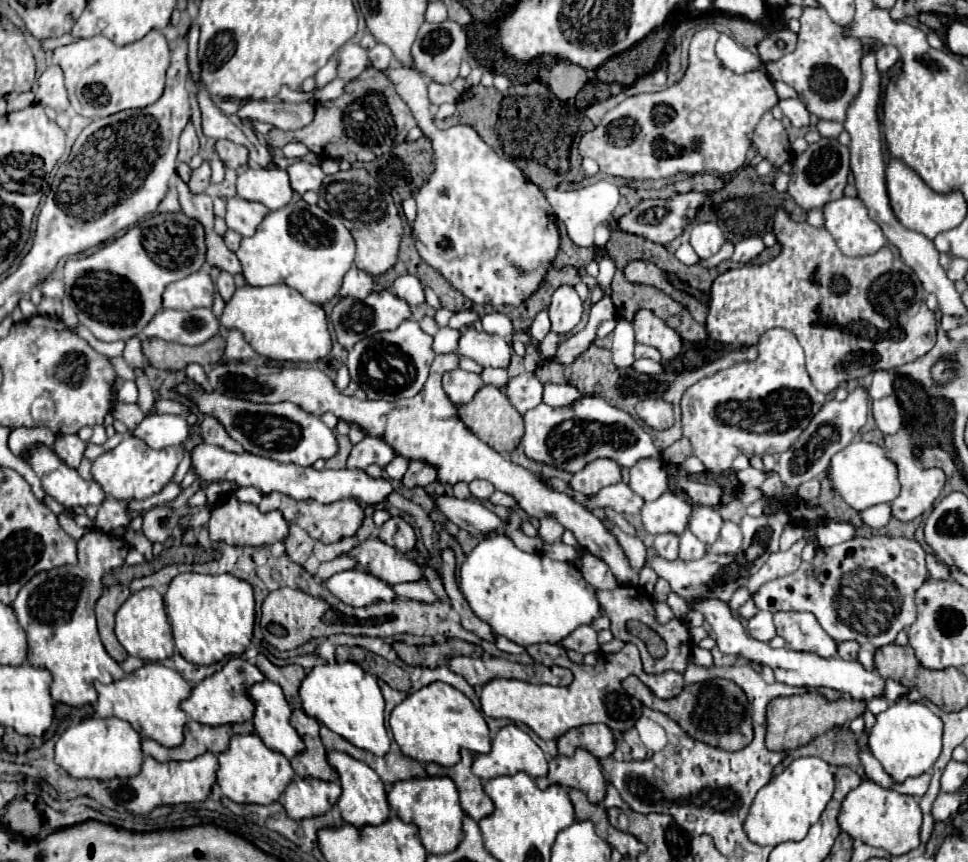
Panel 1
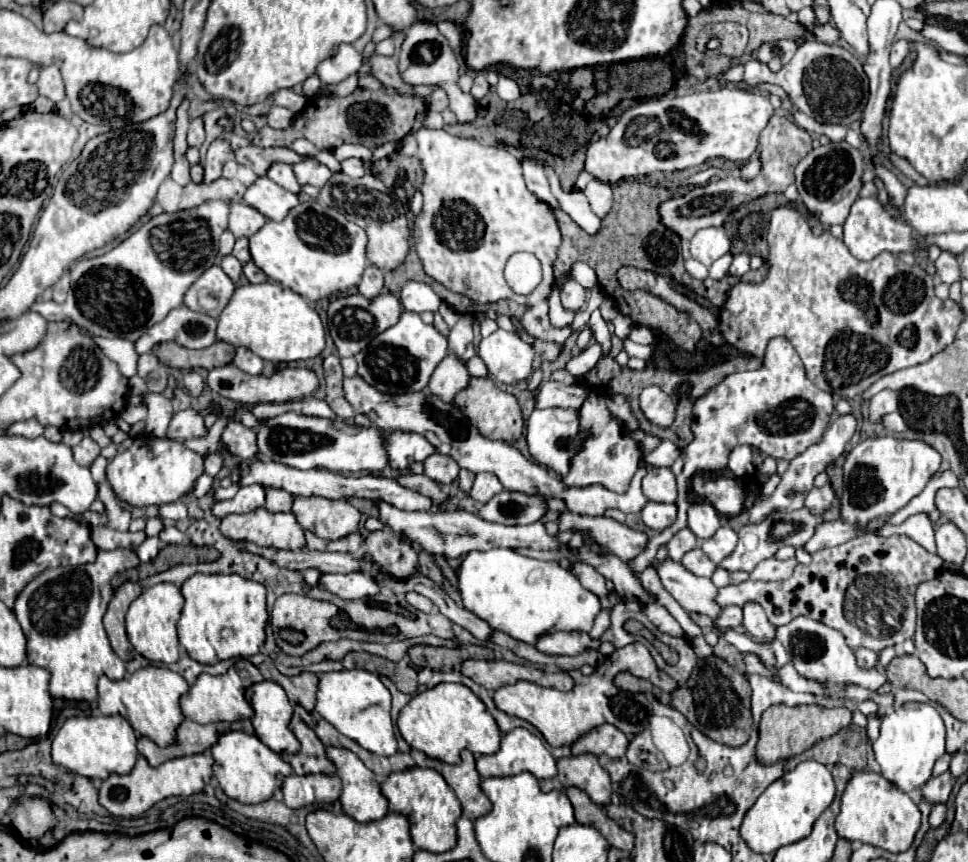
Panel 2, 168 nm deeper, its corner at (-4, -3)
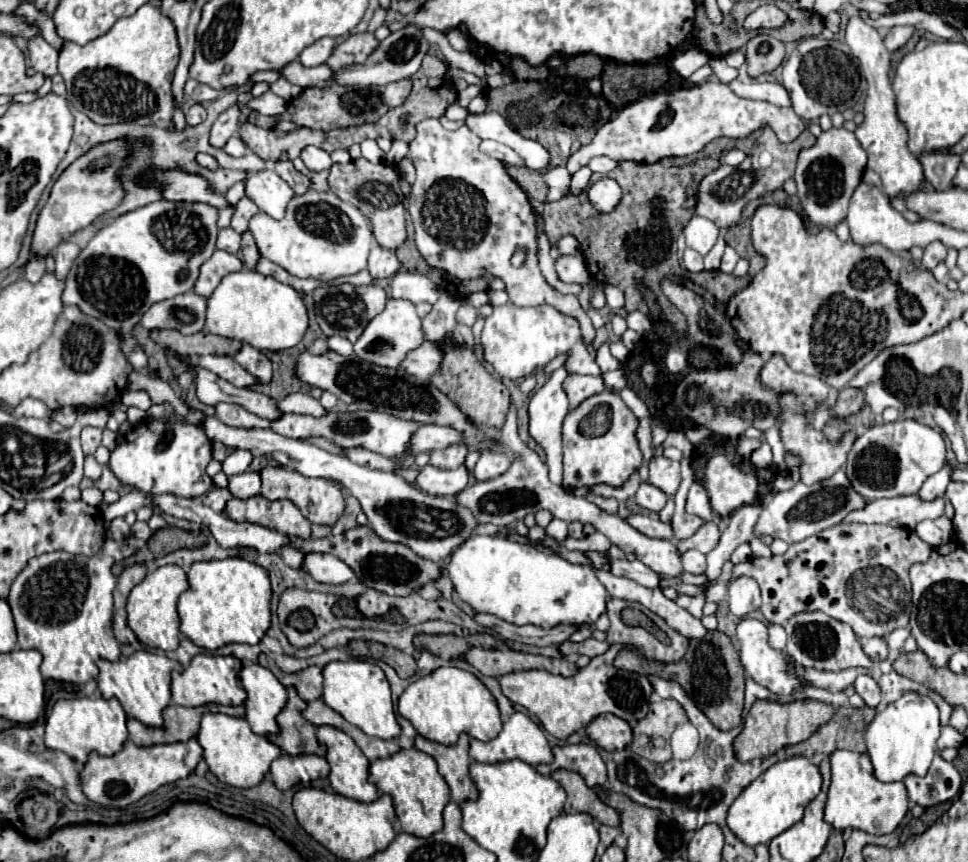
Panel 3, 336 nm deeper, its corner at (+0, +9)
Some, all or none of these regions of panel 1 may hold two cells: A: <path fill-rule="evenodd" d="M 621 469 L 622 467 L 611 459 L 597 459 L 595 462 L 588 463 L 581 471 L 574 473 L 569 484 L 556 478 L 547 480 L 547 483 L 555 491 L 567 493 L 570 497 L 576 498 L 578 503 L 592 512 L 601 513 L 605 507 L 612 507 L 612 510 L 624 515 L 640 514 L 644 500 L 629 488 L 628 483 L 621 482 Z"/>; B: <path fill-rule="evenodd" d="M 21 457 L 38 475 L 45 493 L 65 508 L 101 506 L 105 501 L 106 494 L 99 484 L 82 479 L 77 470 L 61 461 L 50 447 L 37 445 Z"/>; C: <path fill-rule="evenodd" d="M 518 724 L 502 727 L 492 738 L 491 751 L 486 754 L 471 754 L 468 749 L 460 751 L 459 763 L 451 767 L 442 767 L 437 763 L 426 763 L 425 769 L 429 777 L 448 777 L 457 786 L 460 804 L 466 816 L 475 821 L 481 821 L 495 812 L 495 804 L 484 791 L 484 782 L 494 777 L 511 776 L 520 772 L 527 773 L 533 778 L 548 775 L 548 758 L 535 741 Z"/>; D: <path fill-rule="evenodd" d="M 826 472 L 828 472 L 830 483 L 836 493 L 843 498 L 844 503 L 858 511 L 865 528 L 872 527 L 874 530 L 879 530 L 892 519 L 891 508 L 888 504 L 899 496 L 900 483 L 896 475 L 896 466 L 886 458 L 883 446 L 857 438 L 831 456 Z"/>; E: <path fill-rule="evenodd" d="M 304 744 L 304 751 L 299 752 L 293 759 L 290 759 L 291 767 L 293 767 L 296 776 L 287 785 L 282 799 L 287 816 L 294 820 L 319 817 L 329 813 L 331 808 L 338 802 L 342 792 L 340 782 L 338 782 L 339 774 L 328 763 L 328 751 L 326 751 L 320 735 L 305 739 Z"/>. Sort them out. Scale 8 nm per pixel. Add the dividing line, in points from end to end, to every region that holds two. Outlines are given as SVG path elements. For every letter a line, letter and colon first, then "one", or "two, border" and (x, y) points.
A: two, border (620, 482), (605, 486), (591, 497), (586, 497), (573, 490), (569, 484)
B: one
C: two, border (475, 755), (471, 763), (471, 771), (483, 782)
D: two, border (887, 504), (880, 502), (858, 512)
E: two, border (296, 776), (311, 776), (337, 782)

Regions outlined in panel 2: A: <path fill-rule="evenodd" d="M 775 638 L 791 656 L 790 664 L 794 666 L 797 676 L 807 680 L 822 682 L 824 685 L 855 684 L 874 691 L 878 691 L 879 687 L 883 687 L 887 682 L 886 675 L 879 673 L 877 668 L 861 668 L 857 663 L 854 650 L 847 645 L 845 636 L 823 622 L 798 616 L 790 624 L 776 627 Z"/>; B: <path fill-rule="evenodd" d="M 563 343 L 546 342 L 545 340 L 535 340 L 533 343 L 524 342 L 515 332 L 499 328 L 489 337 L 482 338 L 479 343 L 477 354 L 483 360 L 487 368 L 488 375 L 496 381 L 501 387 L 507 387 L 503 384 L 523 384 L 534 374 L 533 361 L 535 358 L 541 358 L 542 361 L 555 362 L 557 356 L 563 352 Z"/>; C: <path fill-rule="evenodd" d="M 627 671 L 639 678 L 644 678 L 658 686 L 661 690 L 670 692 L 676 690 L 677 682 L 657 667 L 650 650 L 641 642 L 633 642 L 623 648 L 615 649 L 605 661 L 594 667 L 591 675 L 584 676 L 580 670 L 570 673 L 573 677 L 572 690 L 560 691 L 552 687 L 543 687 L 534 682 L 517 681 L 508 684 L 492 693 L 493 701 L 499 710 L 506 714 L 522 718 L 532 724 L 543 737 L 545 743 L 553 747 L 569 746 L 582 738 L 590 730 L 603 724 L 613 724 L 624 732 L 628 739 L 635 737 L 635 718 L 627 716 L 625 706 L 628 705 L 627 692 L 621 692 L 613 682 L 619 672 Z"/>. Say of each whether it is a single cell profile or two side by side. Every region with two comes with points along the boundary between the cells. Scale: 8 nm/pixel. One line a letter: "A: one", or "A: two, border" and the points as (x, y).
A: one
B: one
C: one

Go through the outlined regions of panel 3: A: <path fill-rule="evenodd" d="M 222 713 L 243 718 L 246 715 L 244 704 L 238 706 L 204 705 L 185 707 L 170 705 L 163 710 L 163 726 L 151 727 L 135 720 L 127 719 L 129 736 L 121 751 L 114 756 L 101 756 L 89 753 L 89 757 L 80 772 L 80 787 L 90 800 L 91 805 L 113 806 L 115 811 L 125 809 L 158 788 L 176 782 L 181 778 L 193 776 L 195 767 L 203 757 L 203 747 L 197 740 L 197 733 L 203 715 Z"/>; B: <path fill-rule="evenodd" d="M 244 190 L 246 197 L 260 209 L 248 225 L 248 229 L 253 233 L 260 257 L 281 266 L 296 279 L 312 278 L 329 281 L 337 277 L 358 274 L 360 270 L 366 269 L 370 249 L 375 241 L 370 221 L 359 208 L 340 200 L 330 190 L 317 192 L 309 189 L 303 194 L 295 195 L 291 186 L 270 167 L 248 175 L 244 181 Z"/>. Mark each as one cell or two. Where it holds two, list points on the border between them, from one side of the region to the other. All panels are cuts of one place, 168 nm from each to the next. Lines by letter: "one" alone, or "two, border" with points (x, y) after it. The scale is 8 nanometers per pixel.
A: two, border (195, 737), (189, 737), (185, 741), (148, 746), (137, 745), (128, 739)
B: two, border (296, 195), (287, 203), (281, 218), (274, 219), (268, 213), (260, 211)

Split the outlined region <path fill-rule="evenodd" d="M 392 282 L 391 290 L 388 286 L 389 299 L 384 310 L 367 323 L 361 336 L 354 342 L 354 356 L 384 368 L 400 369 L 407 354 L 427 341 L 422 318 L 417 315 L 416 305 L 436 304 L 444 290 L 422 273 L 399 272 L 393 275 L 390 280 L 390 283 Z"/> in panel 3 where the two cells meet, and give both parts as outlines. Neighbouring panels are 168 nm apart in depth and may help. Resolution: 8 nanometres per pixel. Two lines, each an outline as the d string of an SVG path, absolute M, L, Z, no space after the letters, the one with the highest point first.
M399 272L390 280L393 286L388 286L389 298L405 299L412 304L436 304L441 293L444 292L433 280L426 275L413 274L413 272Z
M389 298L384 310L367 323L361 336L354 342L354 356L384 368L400 369L407 354L425 341L427 338L422 318L417 315L416 304L405 299Z

